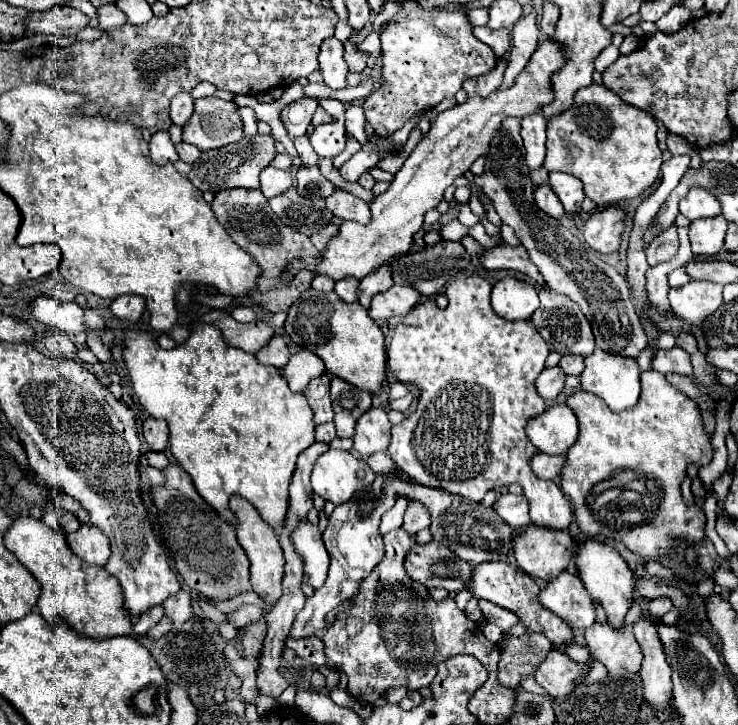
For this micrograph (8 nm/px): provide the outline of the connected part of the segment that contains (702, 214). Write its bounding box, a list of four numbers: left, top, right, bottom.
[679,188,719,220]

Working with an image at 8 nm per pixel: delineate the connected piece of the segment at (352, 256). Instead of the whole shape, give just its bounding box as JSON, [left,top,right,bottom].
[313,38,563,280]

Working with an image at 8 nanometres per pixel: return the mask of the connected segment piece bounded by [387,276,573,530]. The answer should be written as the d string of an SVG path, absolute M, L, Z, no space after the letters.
M483 276L453 280L445 288L445 294L449 298L449 306L445 310L435 306L433 300L427 300L403 316L393 330L387 348L389 370L397 380L417 384L421 388L421 396L415 412L401 424L391 426L391 444L387 448L389 456L415 482L433 488L441 486L475 502L481 500L477 498L477 490L481 488L479 492L483 494L483 478L493 488L519 482L529 500L533 524L551 530L567 530L573 522L571 504L553 480L539 480L531 472L529 458L537 452L537 448L525 434L527 420L545 410L545 400L535 392L535 378L545 370L545 360L549 356L547 344L541 340L541 334L535 330L531 320L507 322L493 312L489 304L491 284Z

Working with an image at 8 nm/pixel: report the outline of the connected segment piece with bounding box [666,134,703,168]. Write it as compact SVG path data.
M669 134L666 144L672 155L689 155L691 157L691 168L699 168L699 164L703 164L701 158L699 158L699 150L695 146L691 146L685 138Z

